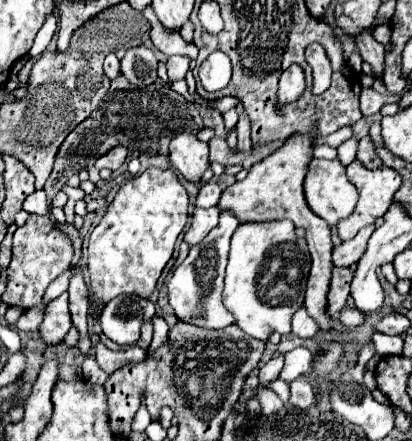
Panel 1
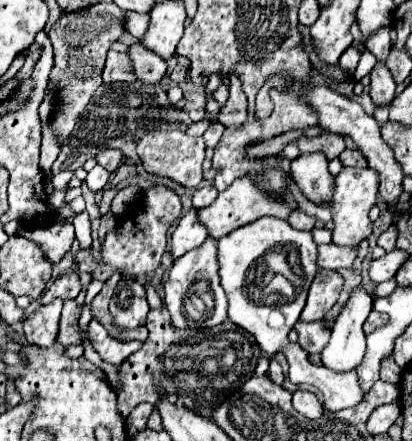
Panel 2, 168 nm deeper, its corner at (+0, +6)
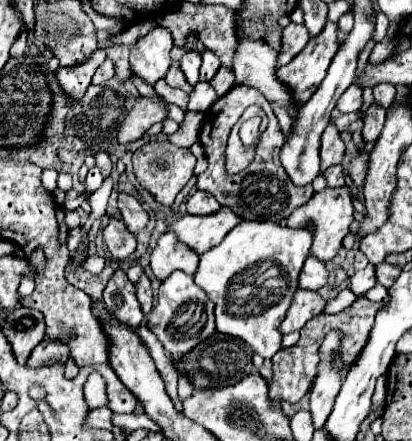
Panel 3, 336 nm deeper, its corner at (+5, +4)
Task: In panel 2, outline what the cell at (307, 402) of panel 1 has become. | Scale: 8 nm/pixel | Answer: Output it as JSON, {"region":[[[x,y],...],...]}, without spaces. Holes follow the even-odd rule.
{"region":[[[296,390],[294,394],[294,408],[304,414],[306,418],[318,418],[322,414],[322,404],[318,402],[314,392],[308,390]]]}

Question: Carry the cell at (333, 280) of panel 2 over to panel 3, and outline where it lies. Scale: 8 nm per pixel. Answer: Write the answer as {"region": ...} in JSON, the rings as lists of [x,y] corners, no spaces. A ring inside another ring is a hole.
{"region":[[[297,290],[295,300],[291,302],[291,308],[287,310],[287,316],[283,318],[283,324],[279,326],[279,332],[289,334],[295,330],[301,330],[305,326],[305,322],[309,322],[311,318],[321,314],[323,306],[325,306],[325,300],[317,292]]]}

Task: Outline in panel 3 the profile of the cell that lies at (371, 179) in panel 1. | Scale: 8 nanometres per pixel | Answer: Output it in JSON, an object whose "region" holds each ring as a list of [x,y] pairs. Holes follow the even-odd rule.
{"region":[[[347,186],[343,188],[325,188],[317,192],[307,204],[299,206],[289,218],[287,226],[291,228],[313,228],[313,246],[311,256],[315,256],[321,262],[329,262],[333,256],[337,256],[339,248],[343,248],[343,238],[349,234],[349,226],[353,222],[353,204],[351,204],[351,192]]]}

